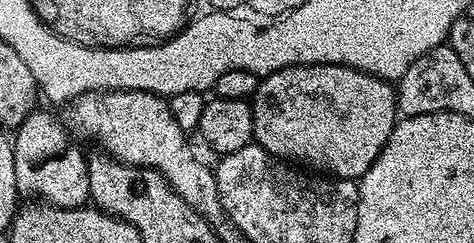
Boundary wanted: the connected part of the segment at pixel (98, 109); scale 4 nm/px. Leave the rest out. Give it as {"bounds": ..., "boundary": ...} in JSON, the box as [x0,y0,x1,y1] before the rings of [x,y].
{"bounds":[60,89,224,225],"boundary":[[[143,89],[91,91],[81,93],[63,109],[60,121],[75,138],[95,141],[103,149],[101,152],[115,161],[154,169],[209,225],[220,223],[224,214],[214,169],[194,154],[186,142],[187,130],[172,119],[169,104],[159,94],[145,93]]]}

